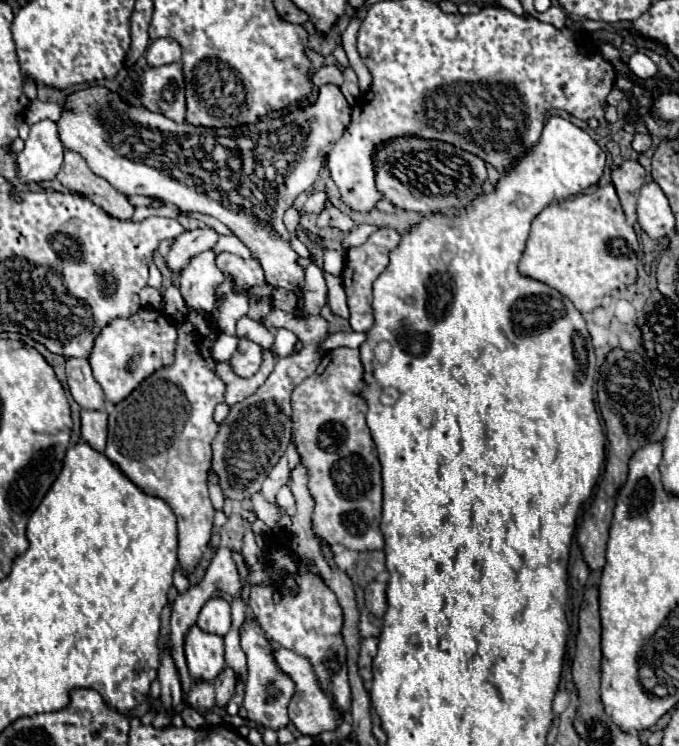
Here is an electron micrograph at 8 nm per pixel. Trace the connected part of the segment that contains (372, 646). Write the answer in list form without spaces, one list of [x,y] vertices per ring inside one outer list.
[[[377,638],[361,640],[357,666],[359,666],[359,676],[363,678],[363,684],[365,684],[367,690],[371,688],[371,662],[373,662],[375,654],[377,654]]]

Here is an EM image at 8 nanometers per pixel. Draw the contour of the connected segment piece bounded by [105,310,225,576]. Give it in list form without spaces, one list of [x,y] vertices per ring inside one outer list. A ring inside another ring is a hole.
[[[189,310],[185,322],[177,326],[177,332],[179,340],[173,366],[155,372],[135,392],[131,392],[127,400],[111,406],[105,456],[145,494],[157,496],[169,504],[169,508],[177,516],[179,528],[179,568],[185,576],[189,576],[201,560],[203,552],[207,550],[211,538],[211,522],[215,510],[207,492],[207,472],[211,466],[211,440],[219,430],[217,422],[213,420],[213,410],[219,402],[225,400],[225,384],[213,372],[215,360],[211,356],[211,344],[215,340],[215,334],[209,332],[215,330],[209,326],[209,318],[203,314],[195,314],[195,310]]]

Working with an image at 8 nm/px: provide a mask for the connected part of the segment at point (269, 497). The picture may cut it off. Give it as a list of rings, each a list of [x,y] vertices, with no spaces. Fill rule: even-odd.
[[[283,456],[283,458],[279,460],[279,468],[273,468],[273,470],[269,472],[269,476],[265,478],[265,482],[263,482],[263,490],[261,490],[263,498],[265,498],[269,504],[275,504],[275,496],[277,496],[279,488],[285,486],[285,484],[289,484],[289,480],[291,480],[291,470],[289,470],[289,466],[287,466],[287,458]]]

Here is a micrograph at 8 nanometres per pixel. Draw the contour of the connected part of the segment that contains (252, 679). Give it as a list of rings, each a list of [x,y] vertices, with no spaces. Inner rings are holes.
[[[245,622],[241,626],[241,646],[247,654],[247,666],[249,666],[249,674],[247,674],[247,682],[245,682],[245,698],[243,698],[243,708],[247,710],[249,720],[257,722],[269,730],[285,728],[289,724],[287,704],[295,692],[295,684],[275,666],[269,640],[261,634],[261,630],[255,624]]]

